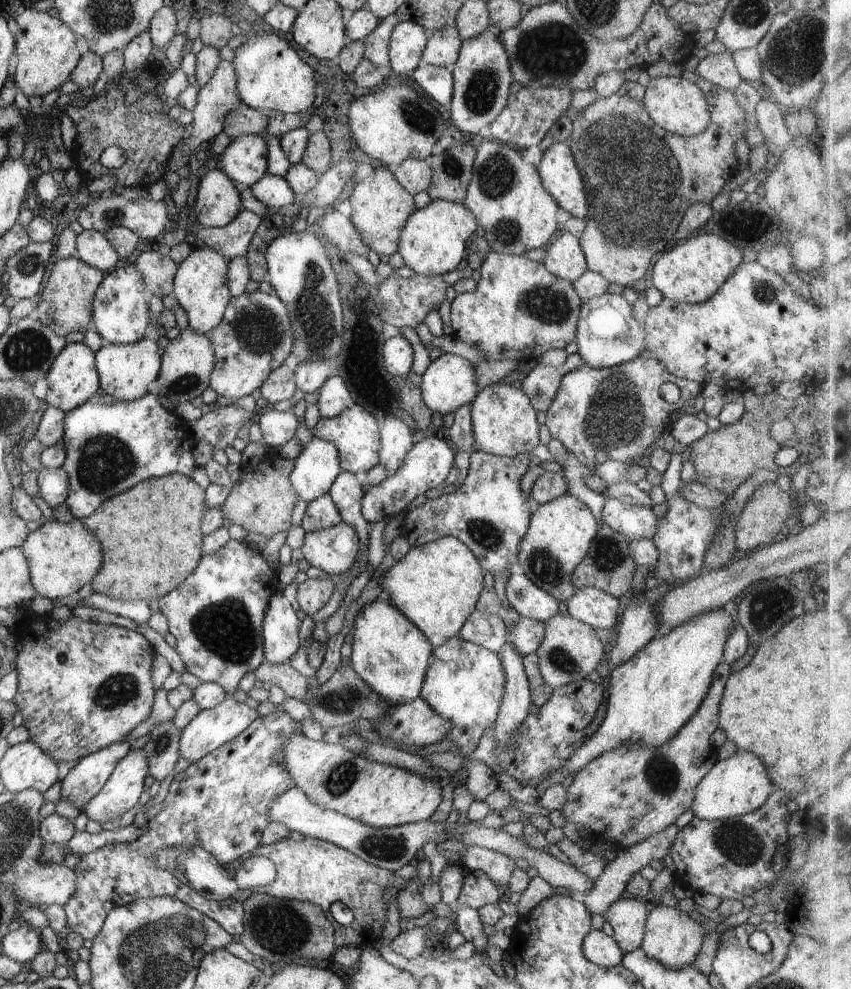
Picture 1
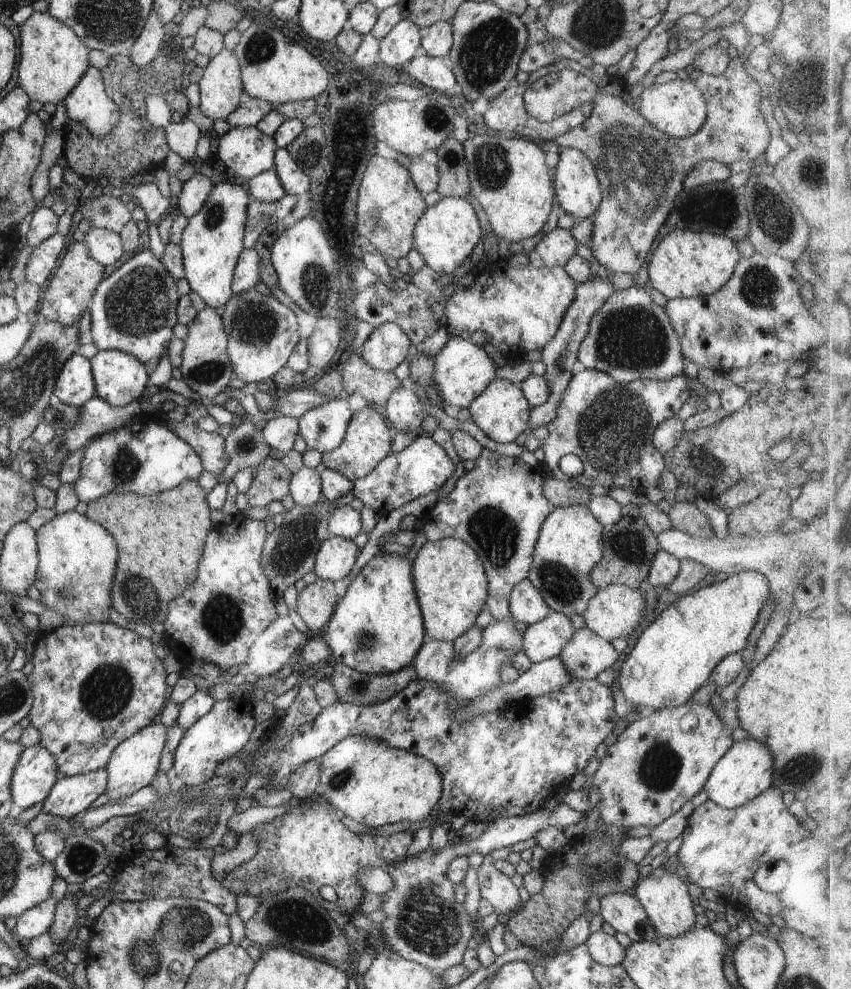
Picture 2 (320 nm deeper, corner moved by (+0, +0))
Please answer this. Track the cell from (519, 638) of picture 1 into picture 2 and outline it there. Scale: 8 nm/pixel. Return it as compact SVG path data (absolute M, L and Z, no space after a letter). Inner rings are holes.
M551 611L544 620L529 625L525 630L522 649L532 663L558 657L575 630L570 617Z

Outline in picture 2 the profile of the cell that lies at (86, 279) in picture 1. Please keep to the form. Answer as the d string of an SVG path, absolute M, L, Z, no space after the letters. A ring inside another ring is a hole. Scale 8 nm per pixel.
M84 241L70 242L56 274L44 292L44 300L38 314L42 314L47 321L61 322L64 326L78 325L86 308L89 308L94 291L104 278L104 267L90 256Z

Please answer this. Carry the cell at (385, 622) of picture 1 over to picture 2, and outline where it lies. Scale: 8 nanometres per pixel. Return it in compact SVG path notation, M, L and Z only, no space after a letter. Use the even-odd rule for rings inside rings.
M380 553L373 557L335 604L335 611L321 632L321 637L331 650L331 660L367 675L392 674L412 665L416 653L427 639L412 574L412 562L397 553Z

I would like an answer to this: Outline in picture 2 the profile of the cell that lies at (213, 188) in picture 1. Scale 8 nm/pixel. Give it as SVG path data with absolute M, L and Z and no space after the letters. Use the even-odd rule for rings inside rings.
M194 173L189 180L182 183L182 190L177 196L177 204L174 211L182 213L188 218L196 214L199 208L202 208L203 202L209 190L212 190L213 184L210 178L201 173Z

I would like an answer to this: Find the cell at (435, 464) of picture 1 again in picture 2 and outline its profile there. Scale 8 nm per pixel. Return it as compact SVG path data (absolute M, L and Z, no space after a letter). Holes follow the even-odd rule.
M422 436L417 437L408 447L401 452L390 453L386 458L383 458L374 470L367 474L364 478L358 479L352 483L354 496L359 498L364 507L370 507L372 510L378 512L380 516L386 517L392 510L408 504L411 500L430 494L430 492L438 491L454 474L456 467L450 456L444 451L441 445L436 443L432 437Z

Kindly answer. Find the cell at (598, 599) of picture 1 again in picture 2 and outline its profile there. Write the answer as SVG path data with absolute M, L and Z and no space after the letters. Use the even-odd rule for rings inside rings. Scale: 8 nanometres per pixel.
M625 584L608 585L605 589L597 589L594 598L588 602L588 608L581 614L588 629L603 639L612 642L634 633L644 620L646 592L644 587L630 588Z

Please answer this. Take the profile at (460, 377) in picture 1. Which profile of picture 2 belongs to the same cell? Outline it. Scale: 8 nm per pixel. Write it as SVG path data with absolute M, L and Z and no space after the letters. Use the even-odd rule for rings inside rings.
M454 336L436 353L433 377L441 394L443 406L449 412L466 408L497 378L497 367L484 347L472 344L468 338Z

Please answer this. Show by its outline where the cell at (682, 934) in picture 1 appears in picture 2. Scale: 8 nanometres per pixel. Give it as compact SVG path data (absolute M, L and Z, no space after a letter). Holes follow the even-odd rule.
M664 865L658 866L653 868L647 877L642 876L631 893L644 907L658 935L664 938L674 938L682 936L694 928L697 914L694 913L692 898L682 875L668 871Z

